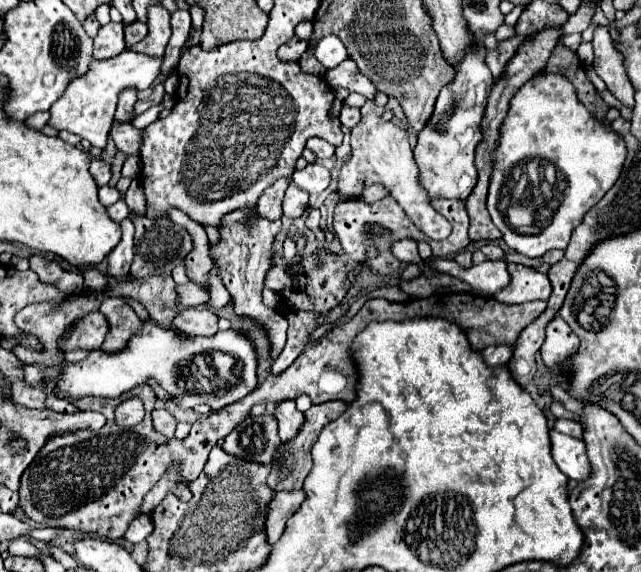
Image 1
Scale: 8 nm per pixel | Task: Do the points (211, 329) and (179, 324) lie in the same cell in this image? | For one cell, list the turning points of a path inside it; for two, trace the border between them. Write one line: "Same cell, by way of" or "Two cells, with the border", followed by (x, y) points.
Same cell, by way of (195, 329)

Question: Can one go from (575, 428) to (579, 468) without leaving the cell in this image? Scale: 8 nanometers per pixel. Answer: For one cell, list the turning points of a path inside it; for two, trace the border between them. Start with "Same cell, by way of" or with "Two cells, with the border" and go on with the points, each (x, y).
Two cells, with the border (554, 428), (558, 431), (561, 431), (562, 433), (565, 433), (566, 435), (571, 435), (576, 439), (581, 439)

